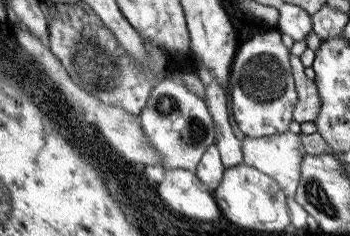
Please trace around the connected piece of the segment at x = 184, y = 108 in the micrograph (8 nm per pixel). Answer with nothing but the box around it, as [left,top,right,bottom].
[139,74,216,172]

